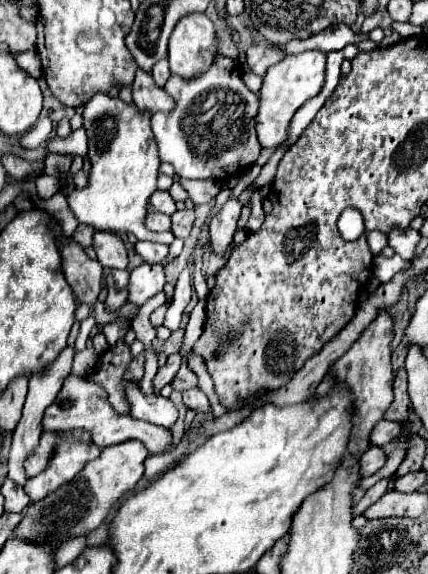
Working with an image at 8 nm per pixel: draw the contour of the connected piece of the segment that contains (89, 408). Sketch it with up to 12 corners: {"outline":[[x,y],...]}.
{"outline":[[69,374],[43,432],[87,430],[101,448],[141,440],[151,454],[169,430],[113,412],[105,388]]}

